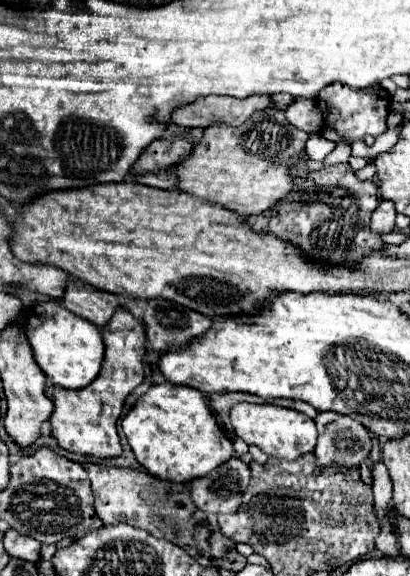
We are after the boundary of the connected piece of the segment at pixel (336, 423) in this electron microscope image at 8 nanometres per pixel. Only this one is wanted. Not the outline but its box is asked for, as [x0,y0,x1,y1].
[314,411,372,471]

